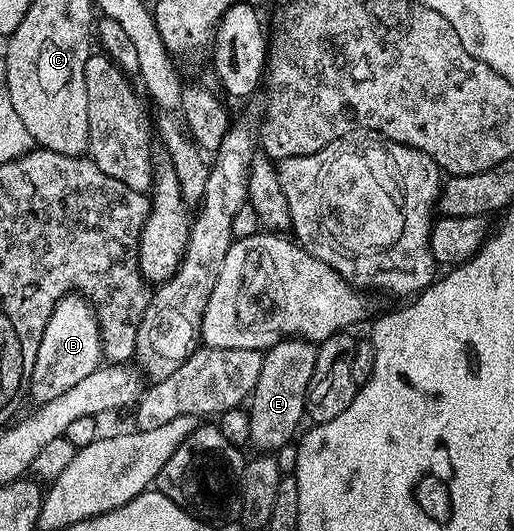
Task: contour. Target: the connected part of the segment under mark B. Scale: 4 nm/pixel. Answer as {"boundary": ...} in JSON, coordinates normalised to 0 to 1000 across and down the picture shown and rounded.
{"boundary":[[[152,550],[128,554],[95,595],[95,610],[88,610],[80,648],[72,655],[72,678],[56,714],[62,753],[68,761],[82,761],[119,746],[119,738],[134,738],[142,723],[196,687],[198,674],[200,642],[183,576]]]}

